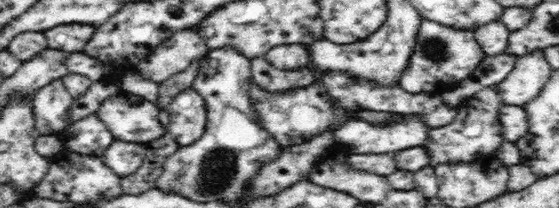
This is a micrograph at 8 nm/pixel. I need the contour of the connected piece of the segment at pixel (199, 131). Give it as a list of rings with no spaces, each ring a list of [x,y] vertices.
[[[192,86],[175,95],[168,104],[167,111],[169,112],[167,133],[174,138],[175,143],[180,146],[188,146],[202,137],[206,129],[206,102]]]

